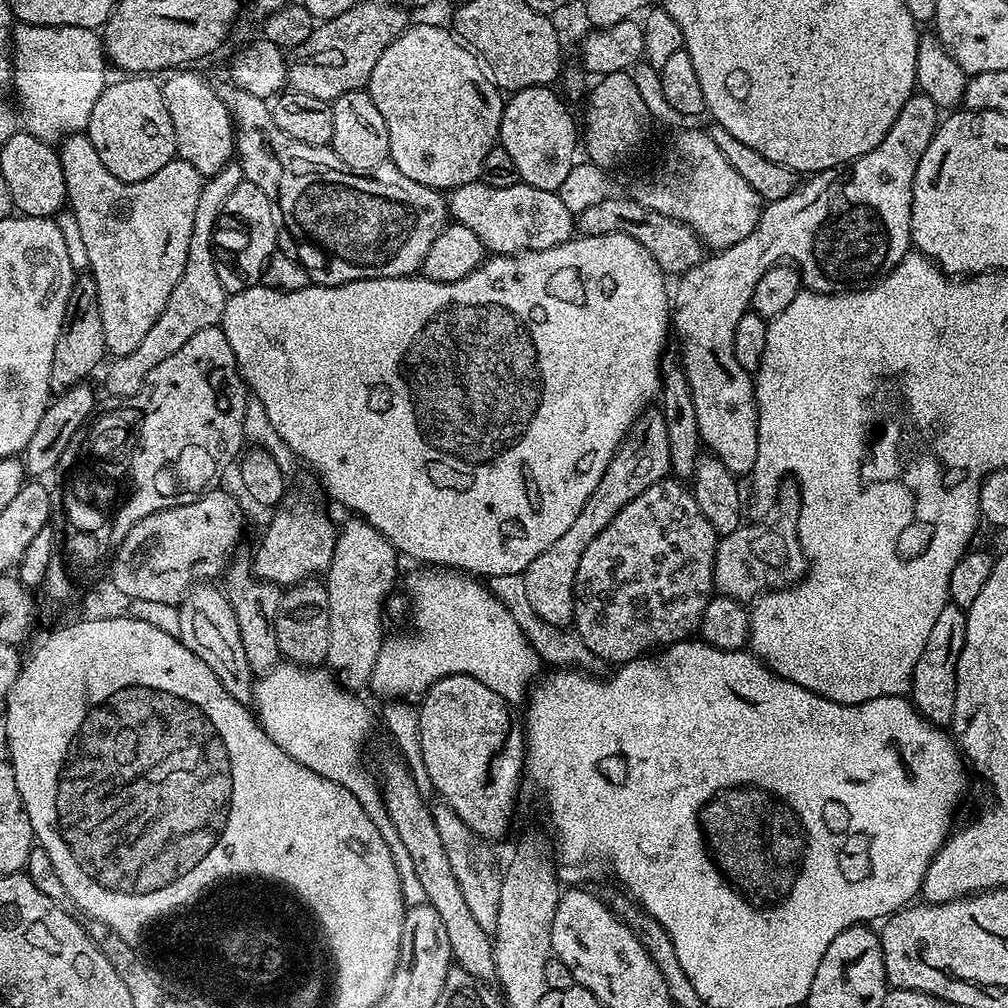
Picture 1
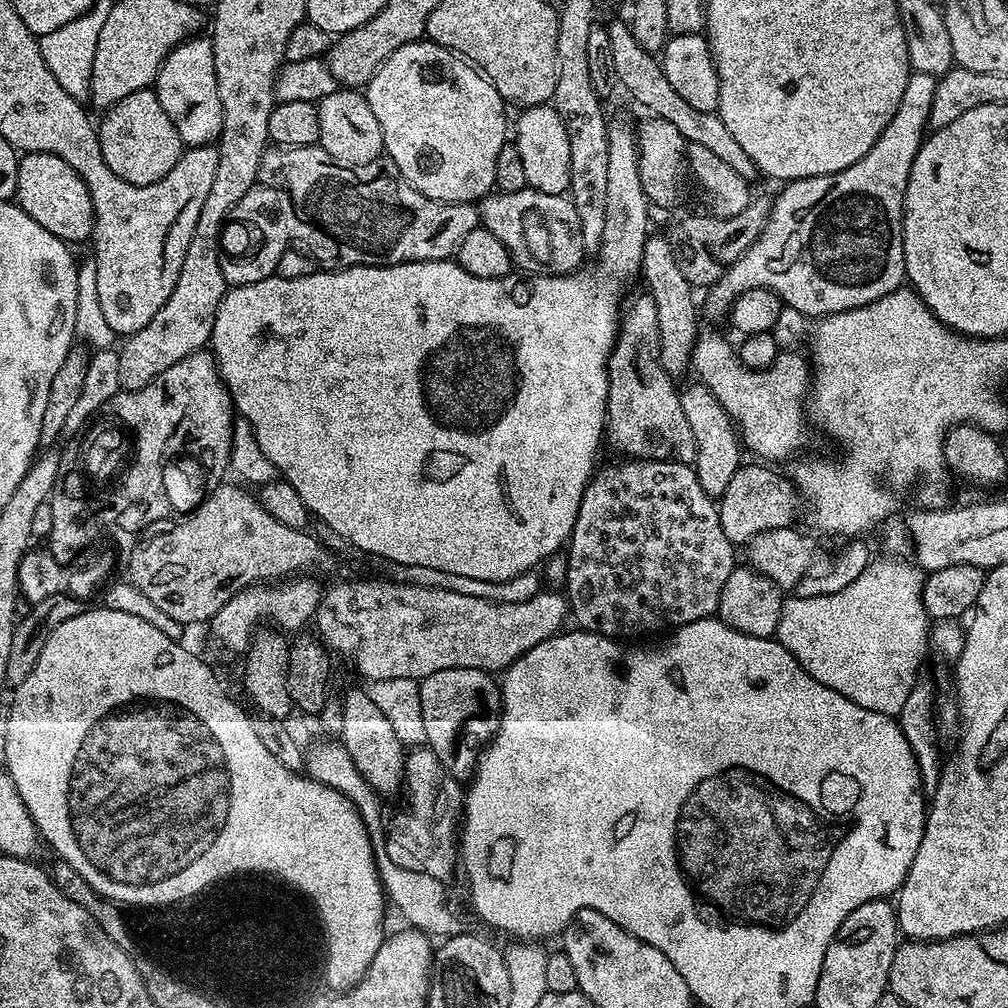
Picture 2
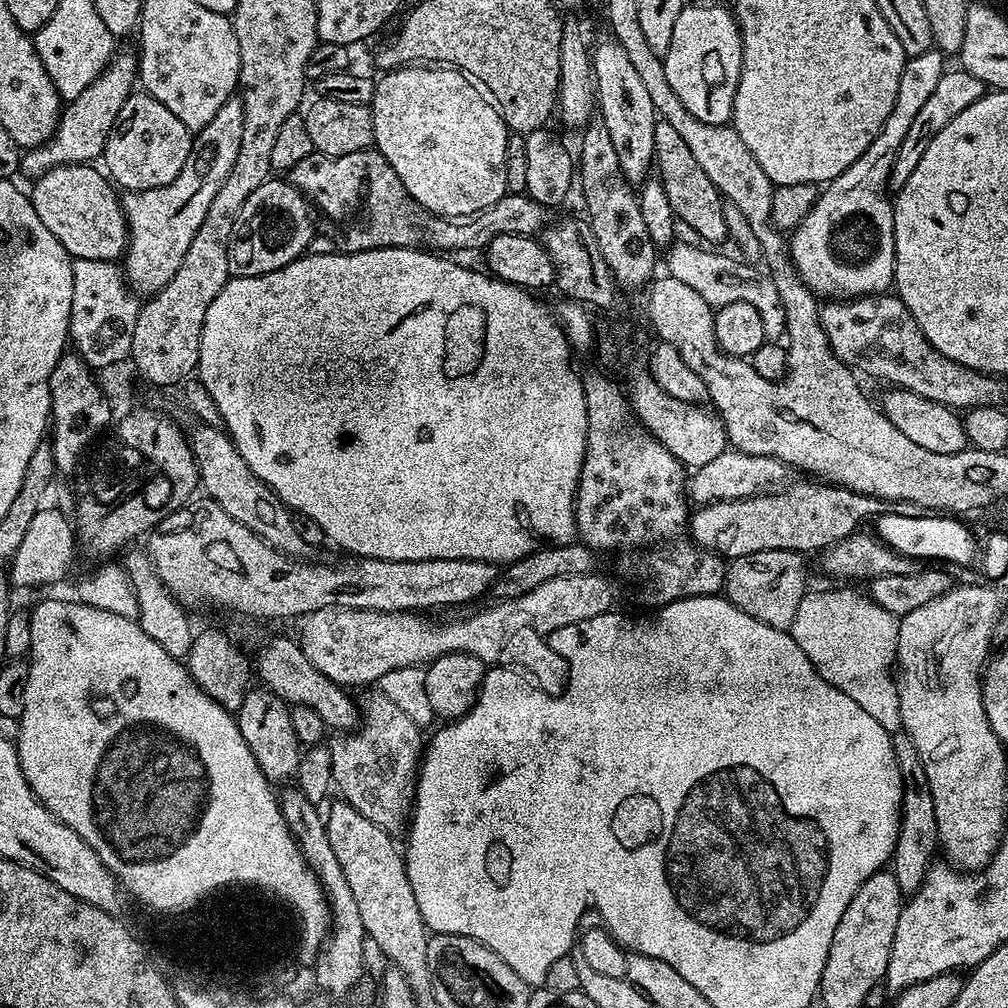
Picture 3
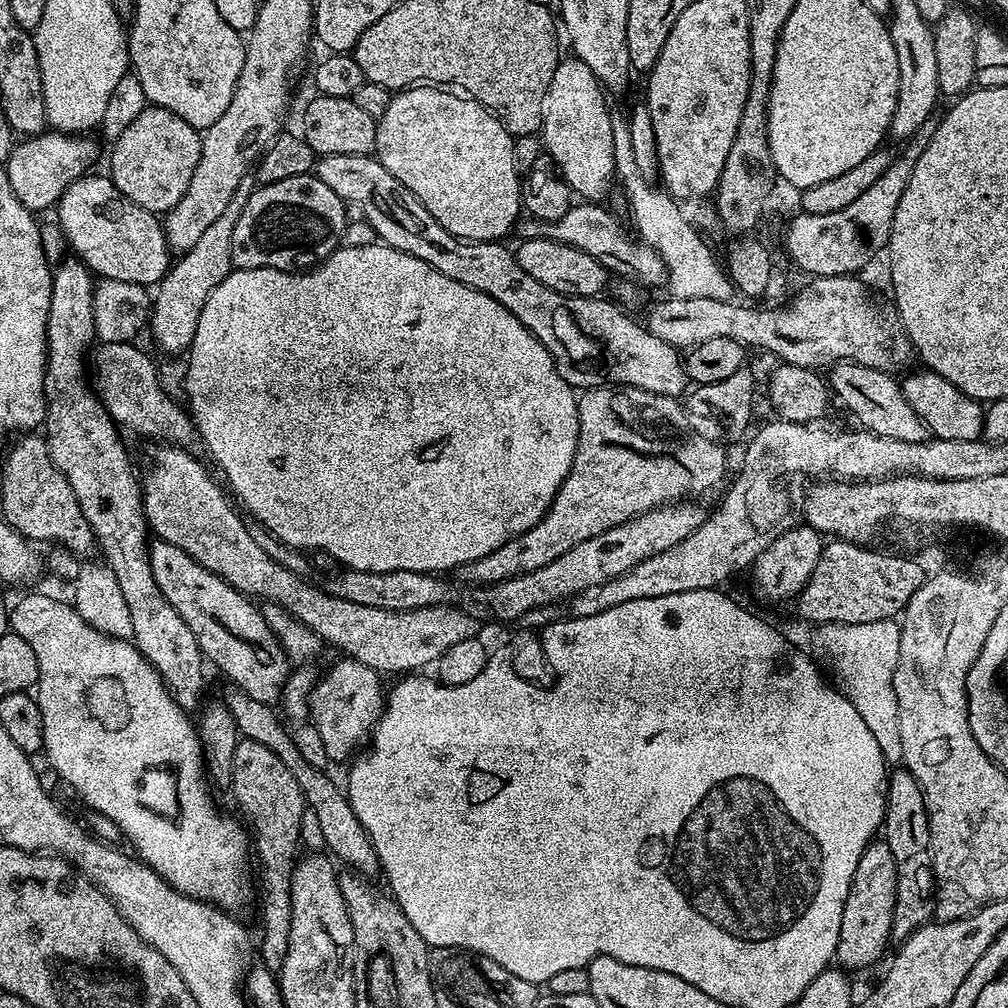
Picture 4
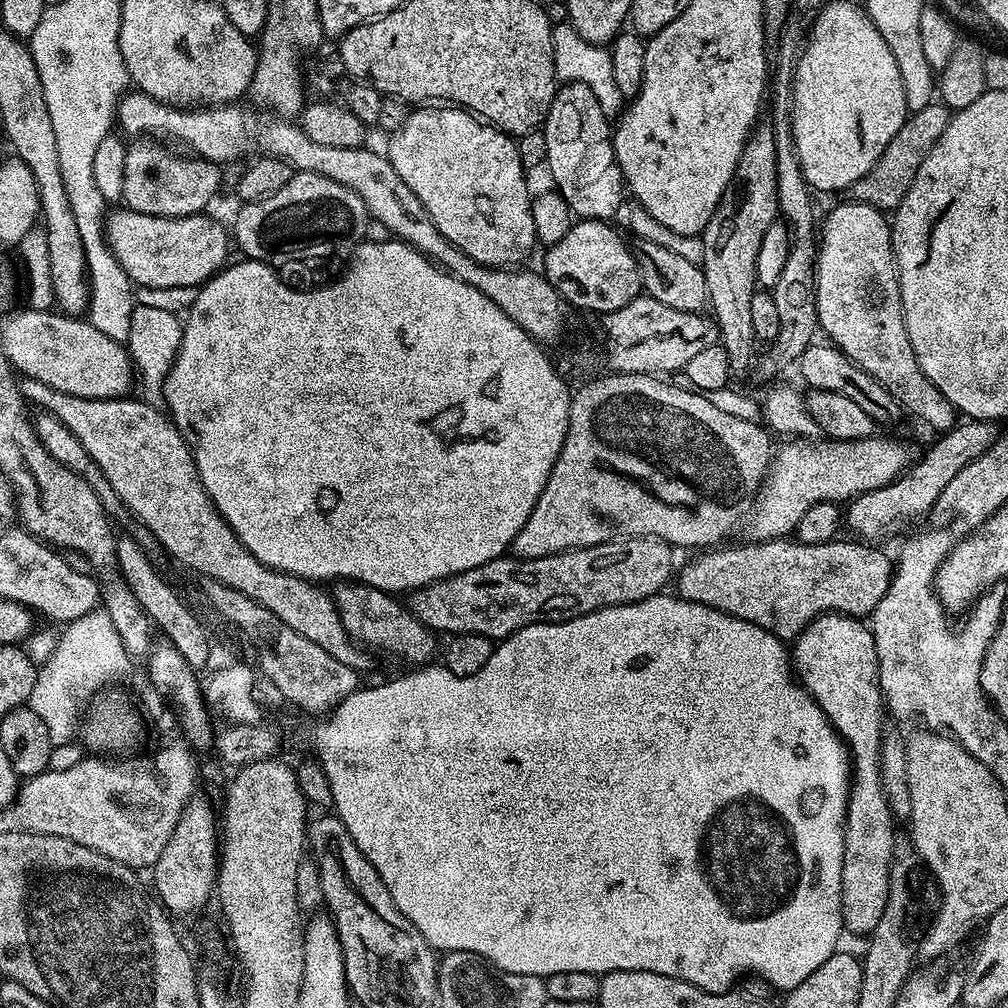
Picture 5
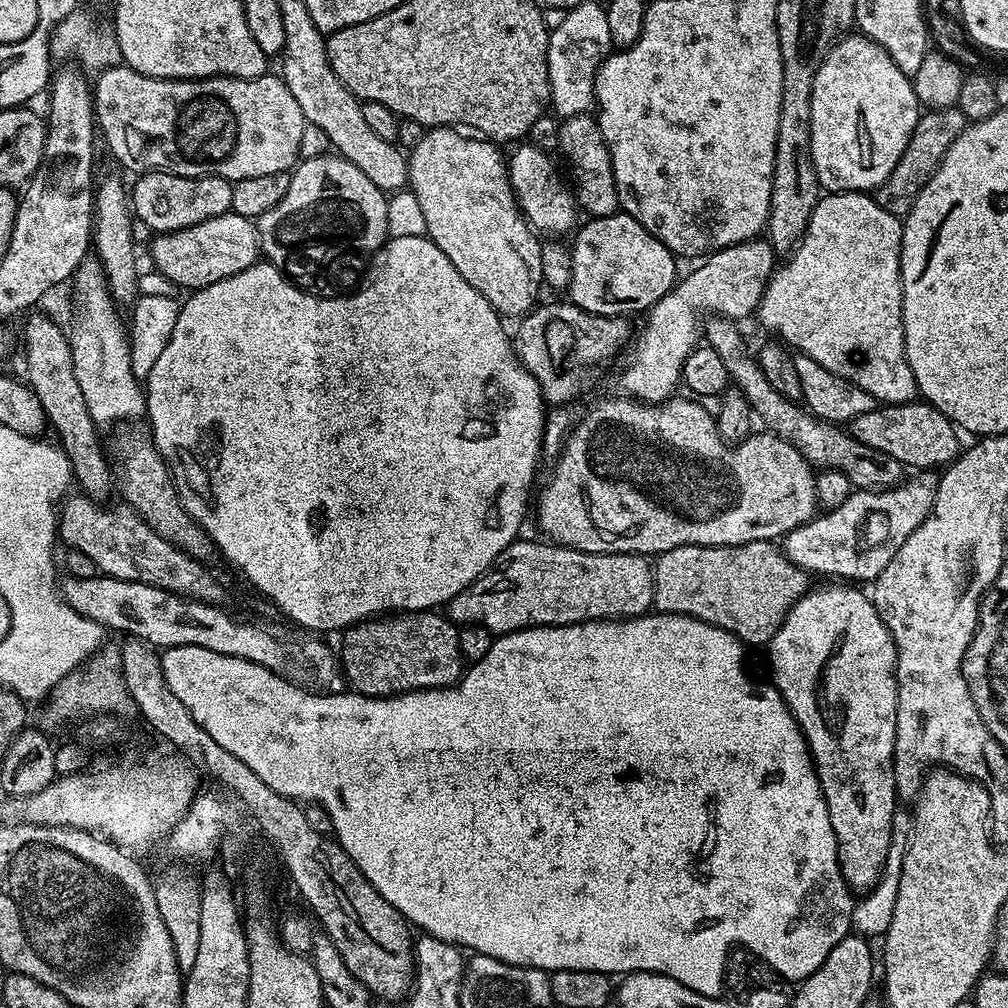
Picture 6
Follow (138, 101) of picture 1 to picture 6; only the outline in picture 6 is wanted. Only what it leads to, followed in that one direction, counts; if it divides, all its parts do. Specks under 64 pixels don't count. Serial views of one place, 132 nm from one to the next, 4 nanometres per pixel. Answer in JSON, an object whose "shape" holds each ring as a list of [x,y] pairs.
{"shape":[[[145,172],[135,177],[136,185],[130,188],[130,203],[135,219],[149,228],[149,233],[177,232],[186,230],[186,226],[198,226],[198,222],[206,222],[210,218],[218,218],[232,211],[230,194],[233,181],[221,176],[179,176],[173,172]]]}

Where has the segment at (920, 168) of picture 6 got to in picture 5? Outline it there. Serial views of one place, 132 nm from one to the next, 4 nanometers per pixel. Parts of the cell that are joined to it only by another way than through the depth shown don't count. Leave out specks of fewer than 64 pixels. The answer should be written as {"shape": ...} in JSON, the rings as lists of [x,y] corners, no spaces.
{"shape":[[[933,102],[922,106],[922,110],[911,113],[903,122],[902,130],[890,138],[886,150],[874,162],[872,169],[850,189],[851,199],[857,204],[874,206],[885,214],[891,213],[906,198],[906,190],[910,190],[910,182],[914,182],[914,174],[918,174],[918,166],[926,162],[926,154],[934,150],[934,142],[942,138],[942,130],[946,130],[950,109],[941,102]]]}

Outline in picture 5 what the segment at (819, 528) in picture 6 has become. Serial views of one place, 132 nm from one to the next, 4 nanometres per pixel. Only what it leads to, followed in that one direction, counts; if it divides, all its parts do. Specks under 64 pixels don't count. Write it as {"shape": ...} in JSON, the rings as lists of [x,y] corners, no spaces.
{"shape":[[[969,420],[957,423],[939,437],[940,440],[924,457],[917,459],[894,482],[878,490],[857,496],[846,508],[846,524],[852,527],[851,535],[864,542],[880,542],[896,536],[911,520],[927,517],[938,502],[942,490],[954,482],[958,470],[970,466],[974,458],[982,458],[999,438],[1001,429],[991,420]]]}

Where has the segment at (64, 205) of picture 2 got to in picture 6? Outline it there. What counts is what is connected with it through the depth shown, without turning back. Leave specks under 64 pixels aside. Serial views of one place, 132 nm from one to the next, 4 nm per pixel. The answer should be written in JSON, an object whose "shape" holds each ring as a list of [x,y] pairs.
{"shape":[[[234,211],[198,222],[198,226],[186,226],[186,230],[153,235],[151,239],[153,266],[170,283],[181,284],[187,290],[205,288],[234,274],[242,274],[242,270],[257,263],[262,256],[255,223]]]}

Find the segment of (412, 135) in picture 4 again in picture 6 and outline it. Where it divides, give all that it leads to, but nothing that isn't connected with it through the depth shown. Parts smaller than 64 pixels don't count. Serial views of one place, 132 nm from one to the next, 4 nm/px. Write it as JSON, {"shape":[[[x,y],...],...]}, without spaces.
{"shape":[[[452,126],[428,128],[424,137],[407,153],[408,184],[422,206],[428,239],[436,243],[438,250],[442,250],[450,262],[454,262],[454,270],[458,270],[458,274],[462,274],[462,278],[482,294],[482,298],[492,303],[493,310],[501,318],[523,318],[537,307],[541,299],[540,288],[545,287],[541,241],[516,205],[516,195],[508,182],[507,165],[495,147],[499,148],[491,139],[465,134]]]}

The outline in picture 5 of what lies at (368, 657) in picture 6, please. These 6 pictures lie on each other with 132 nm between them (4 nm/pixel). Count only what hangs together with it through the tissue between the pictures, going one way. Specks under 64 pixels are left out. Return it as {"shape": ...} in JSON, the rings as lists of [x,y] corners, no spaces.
{"shape":[[[339,581],[333,585],[330,595],[338,610],[342,626],[356,643],[373,650],[386,652],[408,662],[410,666],[422,666],[435,656],[437,637],[431,629],[418,622],[397,597],[391,593],[366,586],[356,581]]]}

